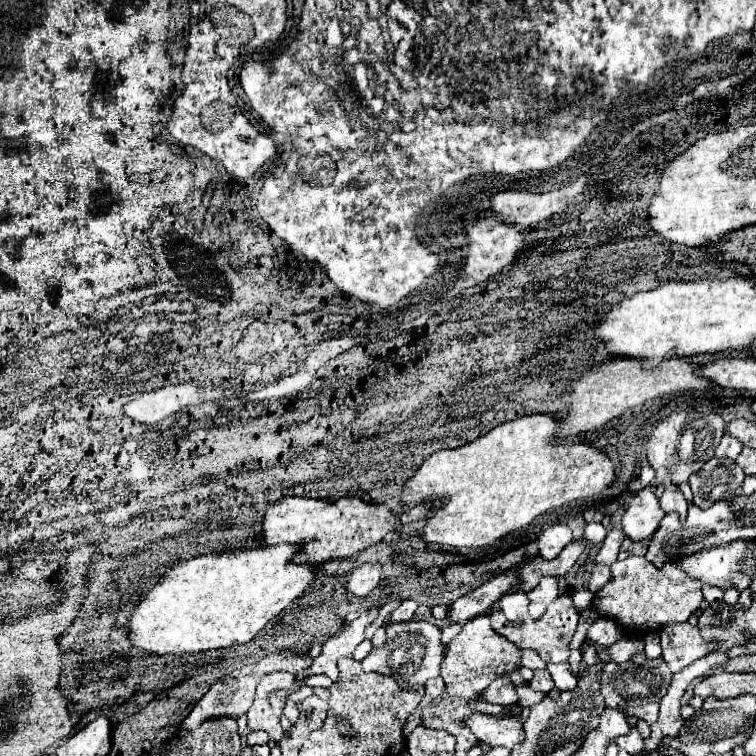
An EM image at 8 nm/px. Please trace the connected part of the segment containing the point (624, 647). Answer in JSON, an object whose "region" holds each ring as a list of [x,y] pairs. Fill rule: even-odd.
{"region":[[[620,638],[610,648],[600,648],[598,658],[600,658],[600,662],[622,664],[622,662],[628,662],[636,654],[642,654],[642,652],[644,652],[644,640],[642,638]]]}

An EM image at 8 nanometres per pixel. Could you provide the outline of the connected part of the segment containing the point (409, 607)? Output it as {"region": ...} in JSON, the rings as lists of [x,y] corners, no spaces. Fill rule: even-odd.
{"region":[[[404,600],[404,602],[400,604],[400,608],[392,612],[392,622],[412,620],[414,614],[416,614],[416,608],[418,608],[418,602],[416,602],[416,600]]]}

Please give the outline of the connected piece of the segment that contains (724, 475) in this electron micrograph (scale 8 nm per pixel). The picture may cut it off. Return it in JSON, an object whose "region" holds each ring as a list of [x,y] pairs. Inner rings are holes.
{"region":[[[710,458],[702,470],[692,474],[688,480],[694,494],[694,504],[700,508],[712,506],[724,494],[738,490],[744,478],[742,468],[736,462],[730,462],[730,458]]]}

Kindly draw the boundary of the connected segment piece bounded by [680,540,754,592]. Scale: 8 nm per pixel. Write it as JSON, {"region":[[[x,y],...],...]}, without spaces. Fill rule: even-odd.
{"region":[[[730,542],[716,548],[706,548],[696,554],[690,554],[680,560],[680,566],[690,574],[690,578],[698,578],[704,584],[718,586],[722,590],[736,588],[742,592],[750,586],[750,576],[740,572],[740,558],[754,546],[754,542]]]}

